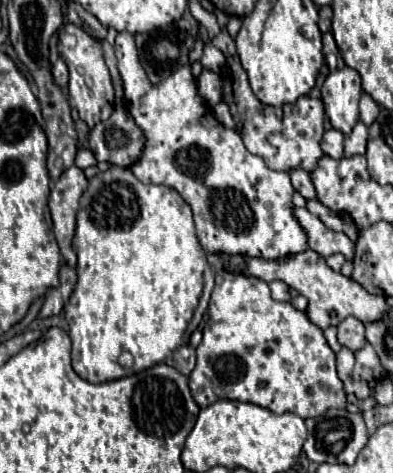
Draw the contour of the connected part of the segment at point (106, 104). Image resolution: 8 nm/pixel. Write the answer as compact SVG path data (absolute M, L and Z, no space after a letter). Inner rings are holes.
M77 27L77 45L73 49L59 49L59 53L69 67L69 105L71 109L77 109L79 117L89 125L89 129L93 129L97 123L107 121L111 117L115 97L101 43Z

